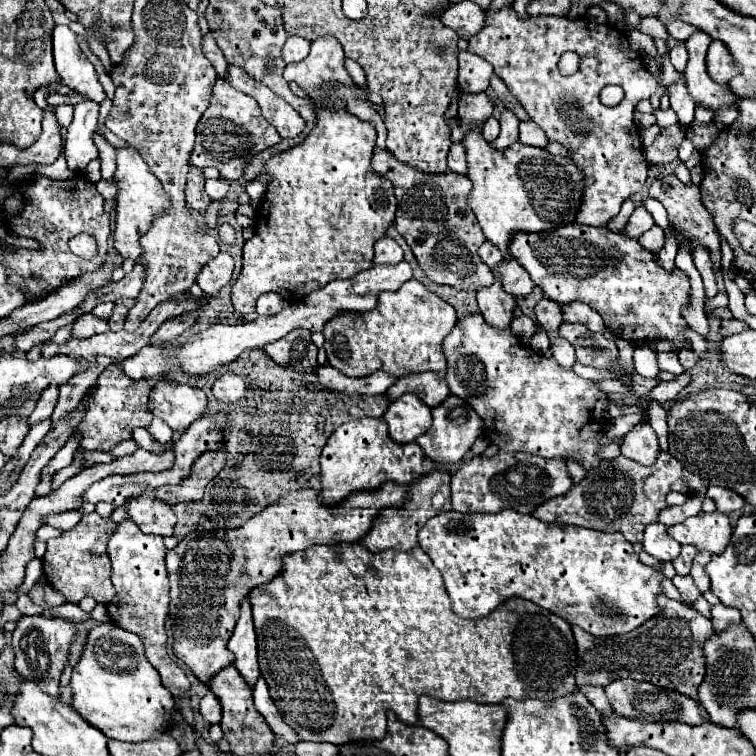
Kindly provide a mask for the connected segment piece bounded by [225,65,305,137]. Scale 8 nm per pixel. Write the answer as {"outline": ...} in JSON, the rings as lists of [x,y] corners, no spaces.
{"outline":[[[229,65],[225,81],[233,89],[253,97],[259,103],[263,117],[277,129],[281,137],[297,137],[303,131],[305,121],[301,119],[301,115],[295,109],[291,109],[281,97],[277,97],[271,89],[267,89],[263,83],[257,83],[247,73],[243,73],[241,67]]]}

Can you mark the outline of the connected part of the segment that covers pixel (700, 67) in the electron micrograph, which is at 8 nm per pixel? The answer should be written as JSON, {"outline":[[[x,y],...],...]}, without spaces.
{"outline":[[[703,31],[691,35],[685,41],[685,47],[689,51],[689,63],[685,69],[685,77],[687,77],[687,89],[689,89],[689,95],[693,97],[693,103],[717,115],[725,107],[735,107],[739,99],[725,85],[715,83],[707,75],[705,55],[707,55],[707,47],[711,41],[713,39]]]}

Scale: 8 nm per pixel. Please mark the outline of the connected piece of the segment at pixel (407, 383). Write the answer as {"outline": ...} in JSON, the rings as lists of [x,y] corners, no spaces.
{"outline":[[[425,371],[425,373],[417,373],[417,375],[413,373],[413,375],[401,377],[387,391],[387,397],[393,401],[393,399],[401,397],[403,393],[415,393],[417,397],[421,397],[433,409],[449,397],[449,387],[447,387],[445,377],[441,377],[433,371]]]}

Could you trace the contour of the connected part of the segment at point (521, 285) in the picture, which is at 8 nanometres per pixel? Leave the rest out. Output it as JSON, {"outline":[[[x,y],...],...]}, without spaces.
{"outline":[[[511,259],[511,261],[501,261],[501,263],[495,267],[495,271],[501,273],[501,277],[503,277],[503,289],[505,289],[507,293],[511,293],[513,297],[519,299],[519,297],[525,297],[527,293],[531,293],[533,281],[531,281],[529,273],[527,273],[515,259]]]}

